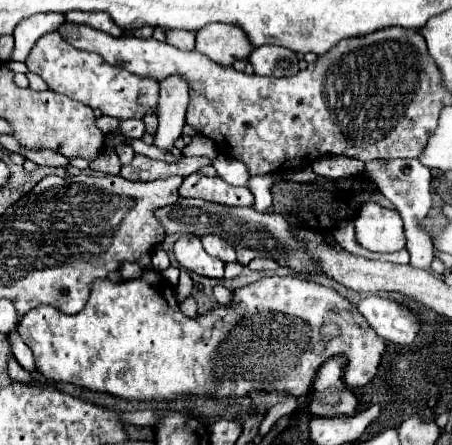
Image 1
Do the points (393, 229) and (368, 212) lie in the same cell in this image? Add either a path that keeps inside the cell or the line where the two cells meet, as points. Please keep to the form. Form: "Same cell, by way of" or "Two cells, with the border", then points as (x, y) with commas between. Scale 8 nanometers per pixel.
Same cell, by way of (377, 216)

